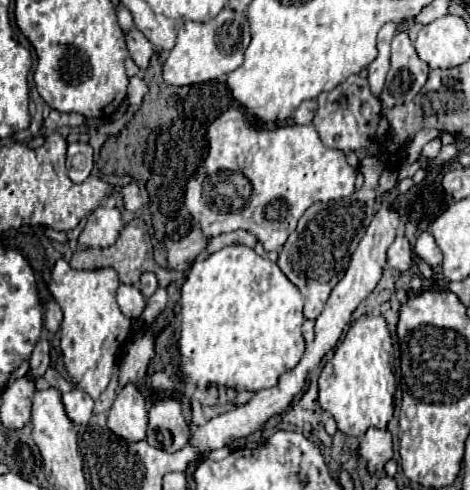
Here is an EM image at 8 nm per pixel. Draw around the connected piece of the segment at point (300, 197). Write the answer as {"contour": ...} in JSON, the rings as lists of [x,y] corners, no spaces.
{"contour":[[[229,108],[209,126],[209,154],[201,164],[201,170],[197,170],[197,174],[187,184],[185,206],[189,214],[201,222],[201,228],[205,234],[209,234],[209,238],[219,236],[221,232],[247,230],[257,236],[267,252],[281,250],[305,210],[315,202],[329,202],[351,196],[355,192],[355,176],[357,170],[347,164],[345,154],[325,146],[319,140],[313,124],[295,124],[271,130],[267,126],[255,124],[245,110]]]}

